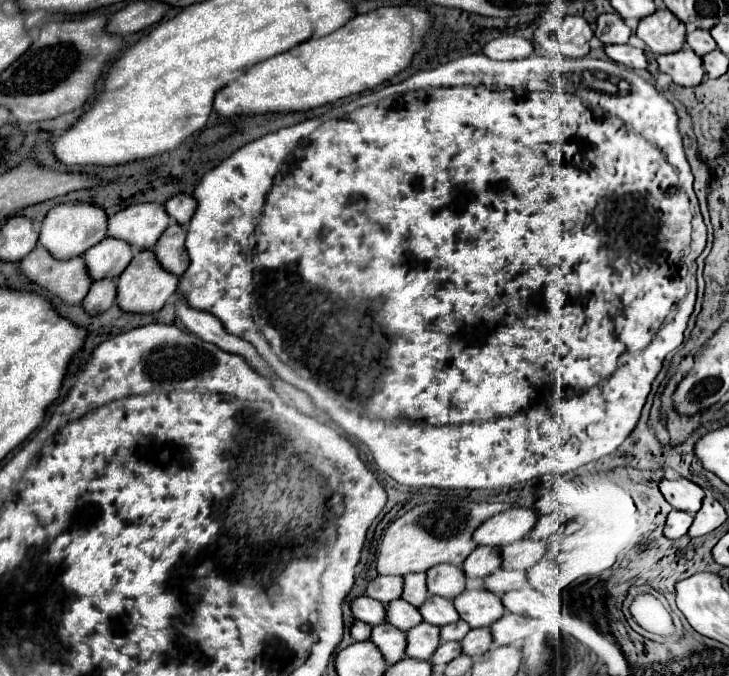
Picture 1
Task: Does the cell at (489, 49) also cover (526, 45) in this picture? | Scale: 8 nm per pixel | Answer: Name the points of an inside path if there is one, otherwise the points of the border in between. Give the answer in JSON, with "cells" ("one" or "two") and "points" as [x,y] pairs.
{"cells":"one","points":[[518,42]]}

